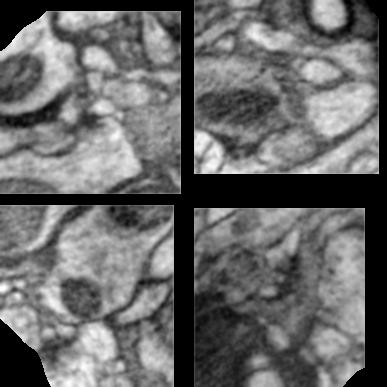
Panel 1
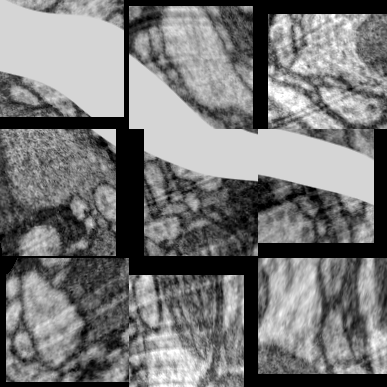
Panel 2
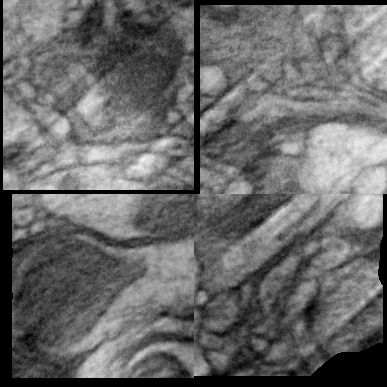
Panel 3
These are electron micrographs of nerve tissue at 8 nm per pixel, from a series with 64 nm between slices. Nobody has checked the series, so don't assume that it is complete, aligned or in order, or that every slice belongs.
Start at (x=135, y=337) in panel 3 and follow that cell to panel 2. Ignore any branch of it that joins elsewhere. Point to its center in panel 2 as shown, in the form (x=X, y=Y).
(x=338, y=350)

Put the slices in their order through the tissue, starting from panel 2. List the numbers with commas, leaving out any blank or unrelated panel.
2, 3, 1

